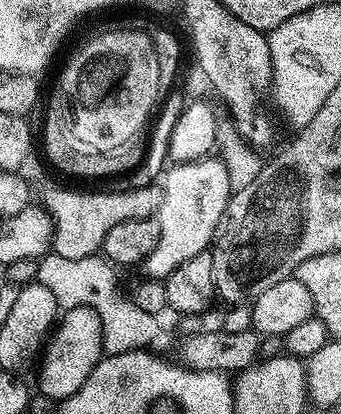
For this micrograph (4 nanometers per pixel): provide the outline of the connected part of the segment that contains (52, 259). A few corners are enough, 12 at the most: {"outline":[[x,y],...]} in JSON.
{"outline":[[97,253],[40,258],[37,281],[58,308],[100,316],[106,356],[148,348],[160,320],[119,295]]}

